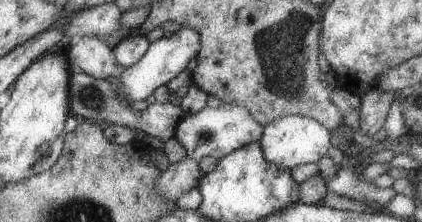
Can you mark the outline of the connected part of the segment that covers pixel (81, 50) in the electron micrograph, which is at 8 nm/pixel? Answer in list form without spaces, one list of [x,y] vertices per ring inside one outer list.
[[[84,36],[77,42],[71,44],[66,55],[70,65],[74,70],[84,72],[86,75],[106,80],[110,77],[119,79],[121,73],[124,73],[125,67],[121,66],[116,60],[113,48],[110,47],[110,42],[99,38],[98,36]]]

